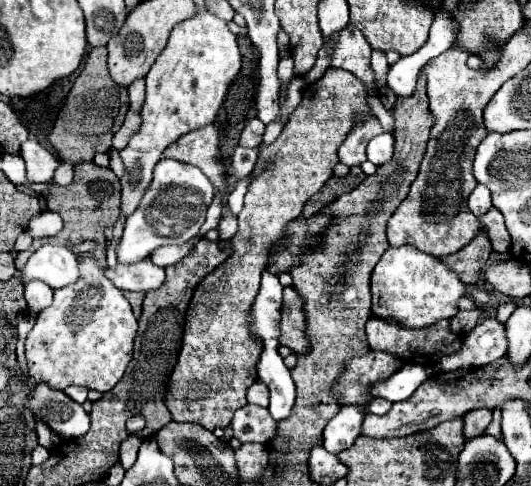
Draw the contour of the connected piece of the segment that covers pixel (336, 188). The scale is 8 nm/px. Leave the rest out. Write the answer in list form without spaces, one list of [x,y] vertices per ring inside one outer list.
[[[353,167],[347,177],[331,177],[331,179],[323,185],[323,189],[321,189],[313,199],[309,199],[309,201],[305,203],[303,217],[309,219],[309,217],[317,215],[327,203],[331,203],[331,201],[335,201],[337,197],[349,193],[349,191],[351,191],[355,185],[359,185],[363,179],[365,179],[365,173],[361,171],[361,167]]]

